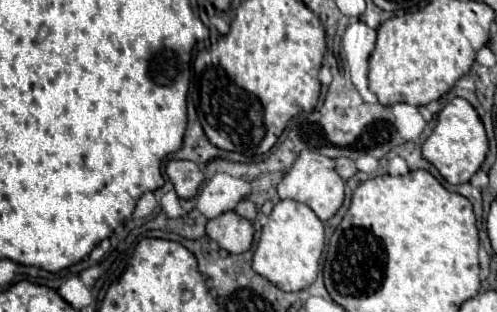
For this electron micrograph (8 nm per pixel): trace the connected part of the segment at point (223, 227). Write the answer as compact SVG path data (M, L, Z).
M227 211L207 221L207 237L229 253L245 253L253 243L253 233L251 221L239 217L235 211Z

